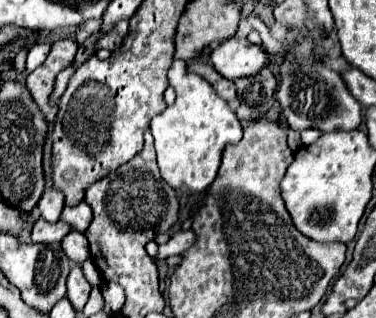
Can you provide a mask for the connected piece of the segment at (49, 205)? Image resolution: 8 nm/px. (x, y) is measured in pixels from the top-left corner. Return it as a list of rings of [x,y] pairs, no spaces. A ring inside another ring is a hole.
[[[56,188],[46,190],[38,202],[38,212],[48,222],[58,222],[62,208],[64,208],[64,194]]]

